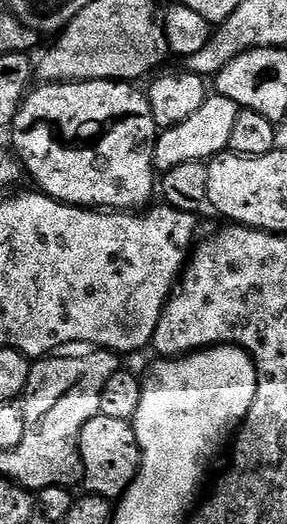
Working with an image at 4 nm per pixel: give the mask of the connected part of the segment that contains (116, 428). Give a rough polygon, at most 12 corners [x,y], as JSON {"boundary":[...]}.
{"boundary":[[105,414],[82,428],[83,489],[109,500],[140,471],[135,425]]}

